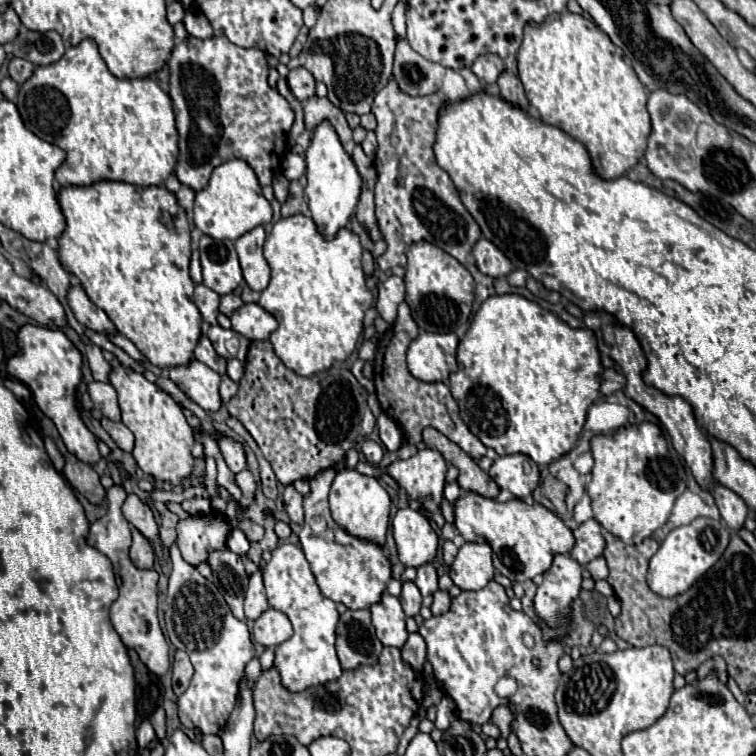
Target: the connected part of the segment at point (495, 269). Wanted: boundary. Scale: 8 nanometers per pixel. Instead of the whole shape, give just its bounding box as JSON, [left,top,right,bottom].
[472,237,514,277]

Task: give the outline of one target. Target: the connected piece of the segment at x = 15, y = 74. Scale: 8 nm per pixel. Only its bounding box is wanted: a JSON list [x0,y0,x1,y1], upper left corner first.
[8,57,34,85]

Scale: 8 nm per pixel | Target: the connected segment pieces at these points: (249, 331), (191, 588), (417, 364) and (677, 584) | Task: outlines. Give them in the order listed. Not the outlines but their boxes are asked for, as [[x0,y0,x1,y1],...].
[[230,303,278,341],[166,543,254,735],[408,333,458,383],[648,517,730,597]]

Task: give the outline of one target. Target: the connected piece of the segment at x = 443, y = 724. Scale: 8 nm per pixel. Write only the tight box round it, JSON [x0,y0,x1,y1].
[434,697,458,731]

